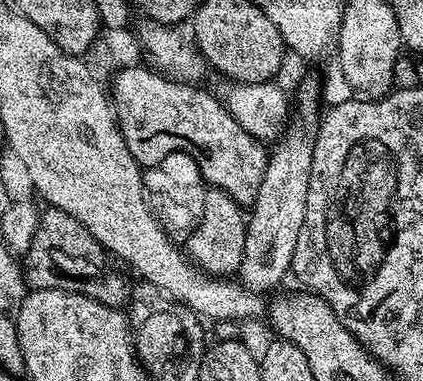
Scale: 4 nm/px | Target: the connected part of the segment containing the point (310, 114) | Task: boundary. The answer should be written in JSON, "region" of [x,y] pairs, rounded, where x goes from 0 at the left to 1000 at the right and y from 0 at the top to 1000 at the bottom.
{"region":[[[733,210],[700,252],[700,312],[667,349],[636,402],[624,467],[610,509],[586,556],[582,622],[577,625],[577,688],[567,688],[560,732],[579,756],[629,772],[645,745],[681,724],[690,677],[700,667],[700,625],[719,593],[719,562],[728,551],[728,467],[738,446],[742,349],[757,323],[757,220]]]}

